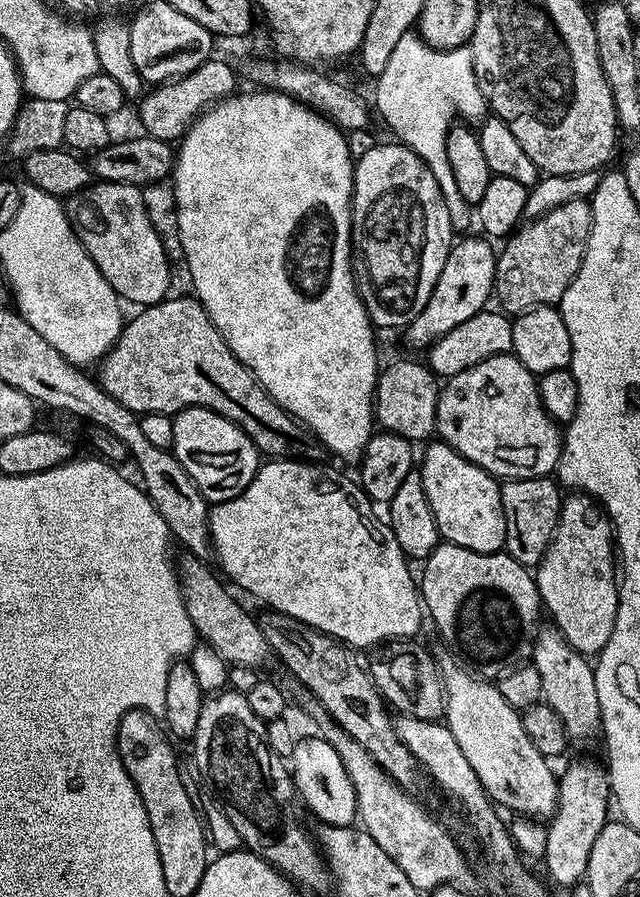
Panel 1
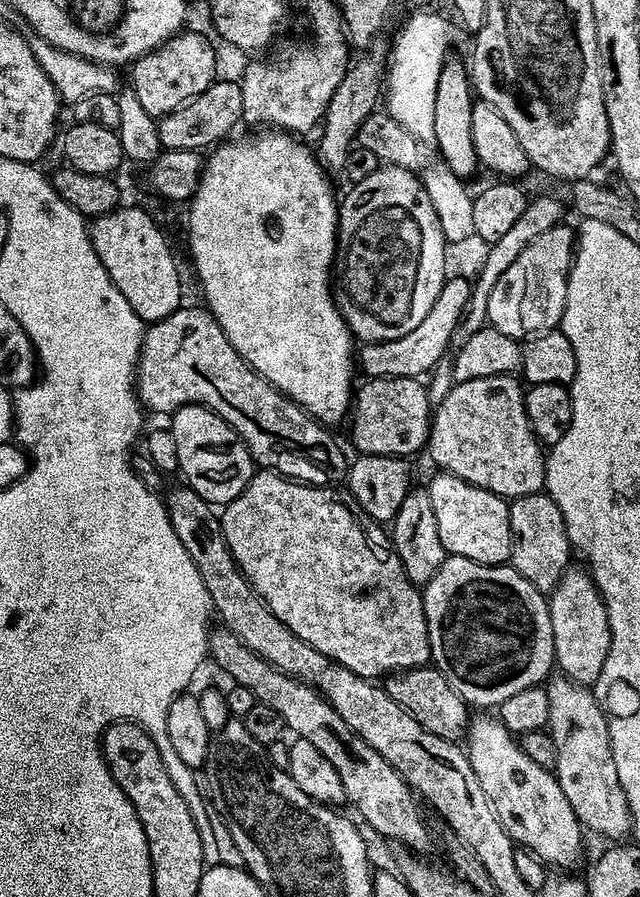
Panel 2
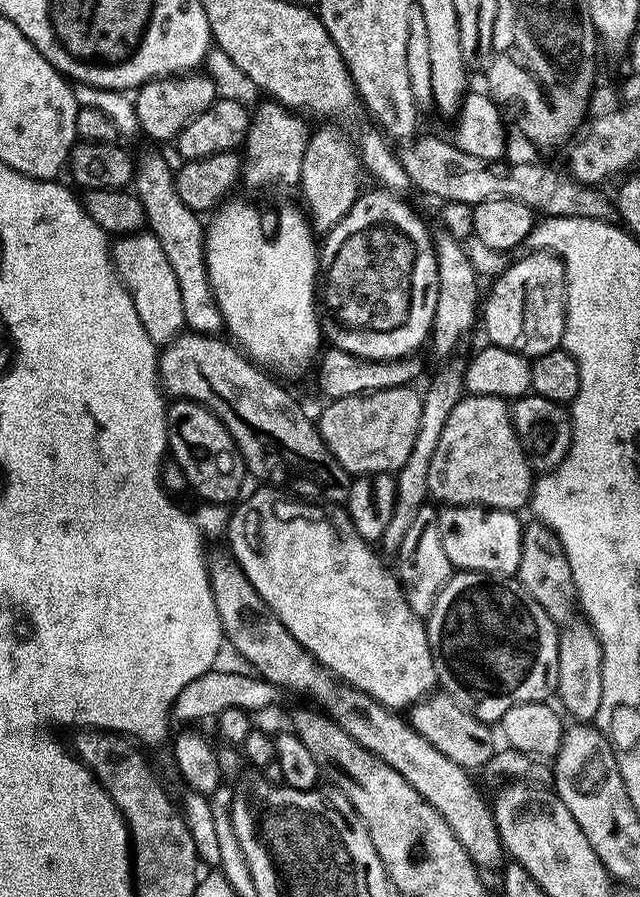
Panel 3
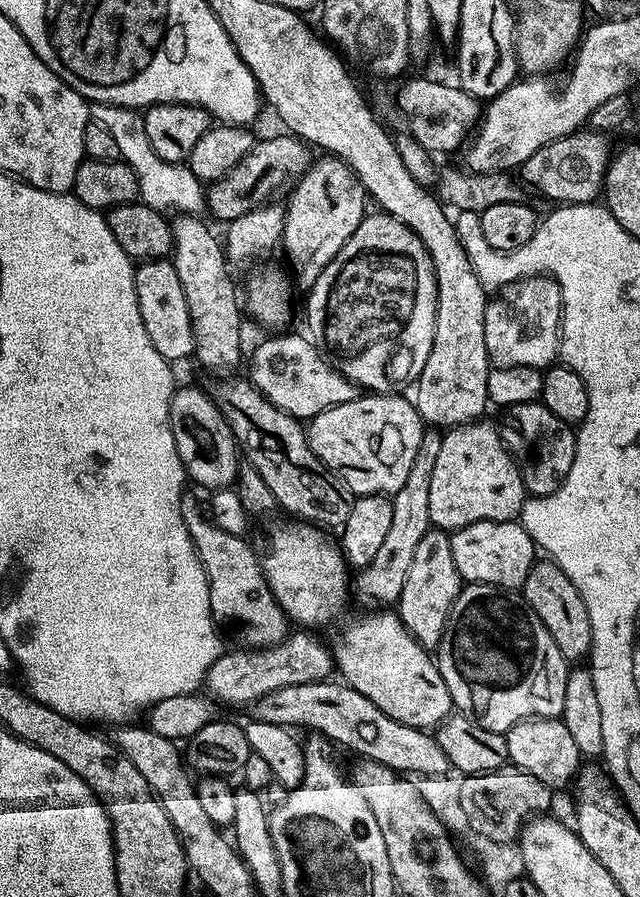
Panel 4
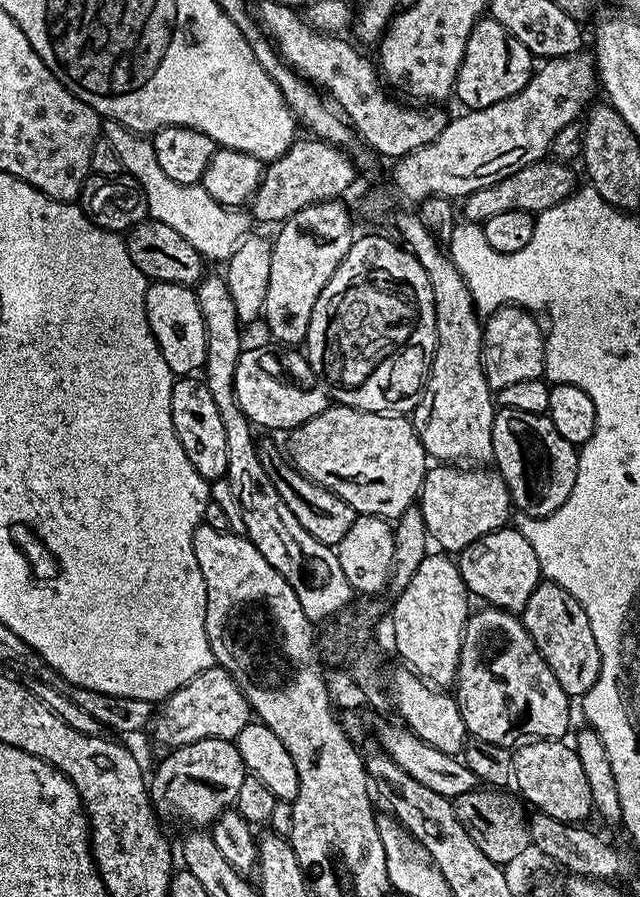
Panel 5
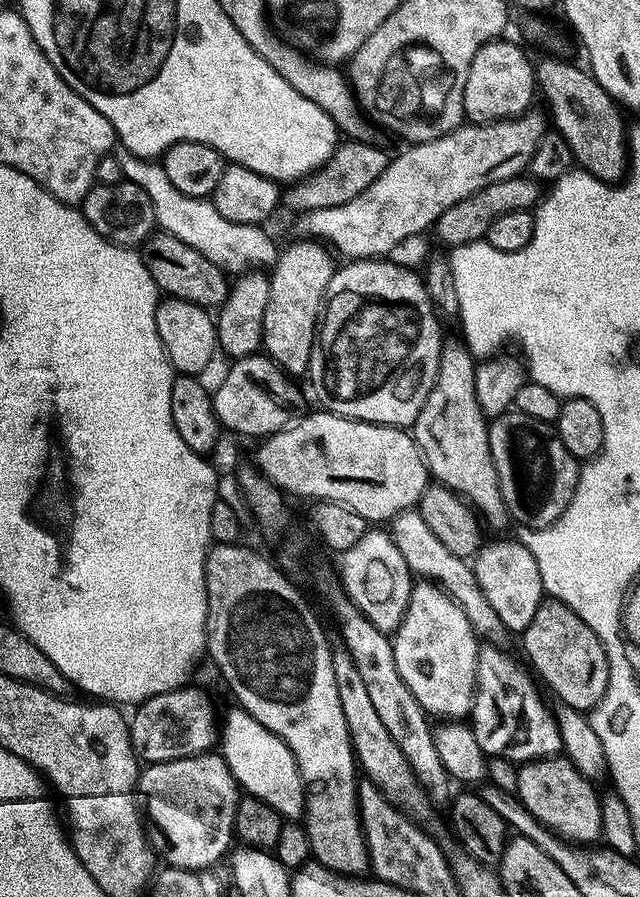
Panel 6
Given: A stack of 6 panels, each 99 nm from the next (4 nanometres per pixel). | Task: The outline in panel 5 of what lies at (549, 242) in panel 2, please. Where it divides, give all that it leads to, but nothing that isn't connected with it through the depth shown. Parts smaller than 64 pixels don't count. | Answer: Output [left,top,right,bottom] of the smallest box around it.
[483,306,546,390]

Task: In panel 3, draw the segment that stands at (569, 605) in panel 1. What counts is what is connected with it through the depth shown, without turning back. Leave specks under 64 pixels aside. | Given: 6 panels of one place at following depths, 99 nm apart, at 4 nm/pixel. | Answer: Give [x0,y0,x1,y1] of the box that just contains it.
[554,618,602,722]

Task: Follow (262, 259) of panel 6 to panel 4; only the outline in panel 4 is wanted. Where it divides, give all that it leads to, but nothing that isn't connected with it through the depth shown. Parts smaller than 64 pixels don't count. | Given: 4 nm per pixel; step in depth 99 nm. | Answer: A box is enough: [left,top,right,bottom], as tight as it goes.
[90,104,206,214]

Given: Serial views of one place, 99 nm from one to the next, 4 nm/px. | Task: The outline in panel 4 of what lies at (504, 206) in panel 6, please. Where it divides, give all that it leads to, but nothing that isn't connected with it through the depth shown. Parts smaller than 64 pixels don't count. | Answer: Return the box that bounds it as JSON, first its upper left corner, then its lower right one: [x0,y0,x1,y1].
[518,130,614,206]

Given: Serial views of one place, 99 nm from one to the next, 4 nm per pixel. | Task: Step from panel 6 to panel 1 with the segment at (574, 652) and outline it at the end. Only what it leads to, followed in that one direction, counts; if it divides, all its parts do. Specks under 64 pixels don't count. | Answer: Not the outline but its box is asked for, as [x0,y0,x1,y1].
[500,476,562,566]

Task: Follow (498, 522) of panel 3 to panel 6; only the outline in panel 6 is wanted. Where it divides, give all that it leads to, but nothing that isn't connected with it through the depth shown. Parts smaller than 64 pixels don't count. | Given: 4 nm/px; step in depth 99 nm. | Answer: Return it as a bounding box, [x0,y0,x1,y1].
[472,538,546,634]

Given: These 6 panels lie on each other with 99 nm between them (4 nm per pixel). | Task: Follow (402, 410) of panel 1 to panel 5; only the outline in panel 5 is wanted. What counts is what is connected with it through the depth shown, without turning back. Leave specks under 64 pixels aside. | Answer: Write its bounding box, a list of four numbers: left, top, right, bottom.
[286,404,430,522]

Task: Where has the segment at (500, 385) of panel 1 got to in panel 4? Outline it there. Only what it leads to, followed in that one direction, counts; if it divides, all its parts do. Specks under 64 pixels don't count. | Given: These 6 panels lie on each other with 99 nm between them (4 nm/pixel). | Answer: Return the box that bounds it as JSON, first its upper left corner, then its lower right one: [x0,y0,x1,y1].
[430,422,526,534]

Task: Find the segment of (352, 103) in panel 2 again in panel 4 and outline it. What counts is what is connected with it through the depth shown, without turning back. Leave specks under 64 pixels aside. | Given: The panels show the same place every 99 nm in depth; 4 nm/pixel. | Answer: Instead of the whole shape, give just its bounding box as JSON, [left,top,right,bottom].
[282,154,366,290]

